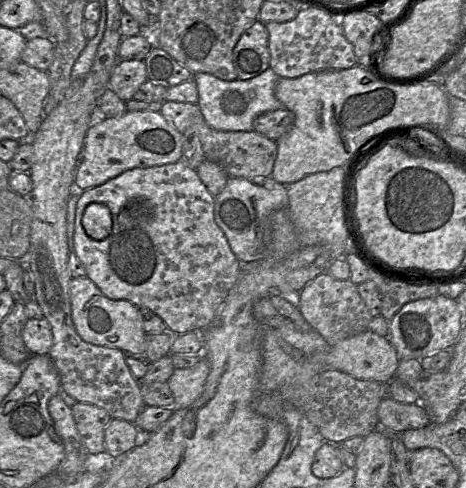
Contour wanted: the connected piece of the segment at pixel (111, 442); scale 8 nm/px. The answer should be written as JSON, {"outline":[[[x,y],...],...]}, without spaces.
{"outline":[[[112,418],[105,427],[105,451],[112,457],[124,454],[135,447],[138,428],[131,422]]]}

